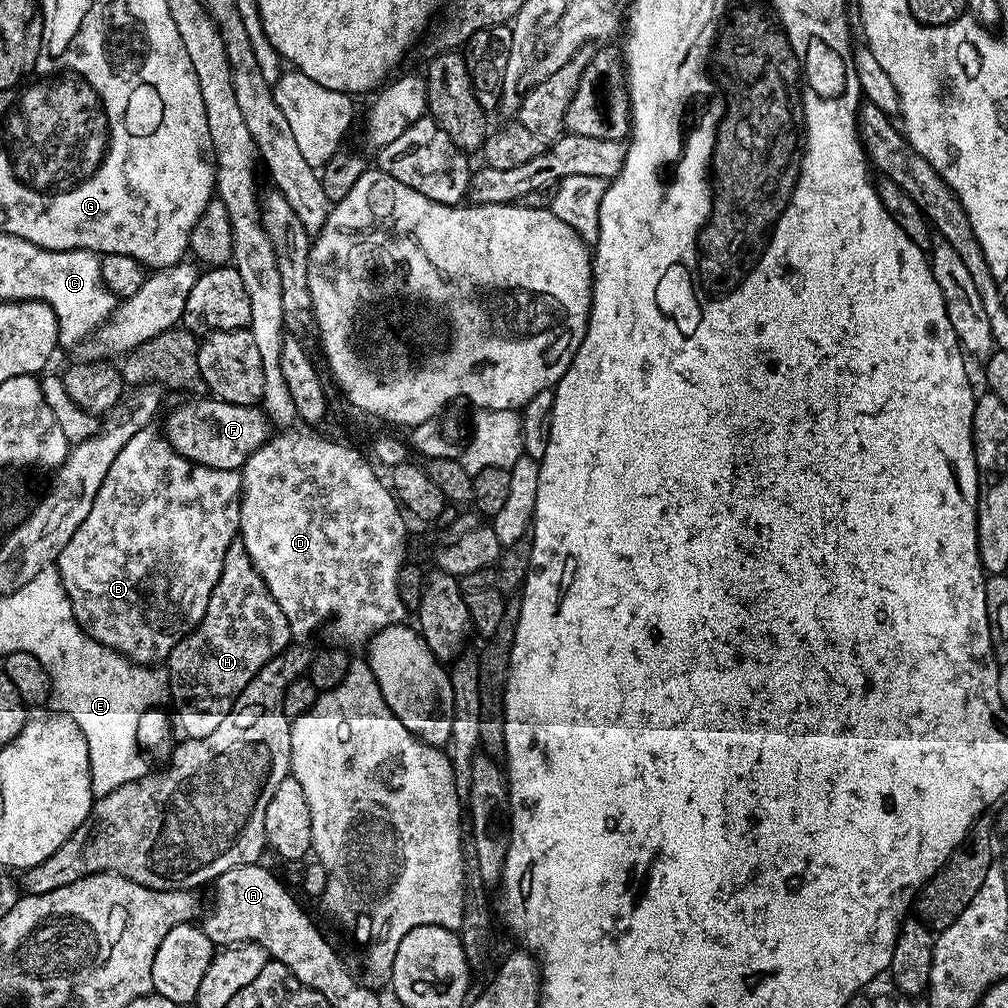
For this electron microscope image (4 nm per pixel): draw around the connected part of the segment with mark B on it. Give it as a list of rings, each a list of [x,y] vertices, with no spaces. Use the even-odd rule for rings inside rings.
[[[149,426],[138,431],[134,438],[127,442],[119,451],[117,458],[110,465],[110,470],[102,479],[98,487],[93,506],[86,520],[78,526],[70,538],[70,542],[63,547],[60,556],[54,563],[62,586],[70,598],[70,606],[76,611],[76,621],[89,636],[102,642],[107,648],[120,652],[127,660],[135,664],[155,665],[155,660],[167,661],[169,654],[180,639],[188,635],[196,623],[204,617],[206,606],[210,602],[210,594],[222,574],[222,558],[226,558],[226,550],[237,539],[240,531],[240,473],[239,471],[210,469],[208,466],[198,465],[193,461],[176,453],[165,437],[155,427]]]

